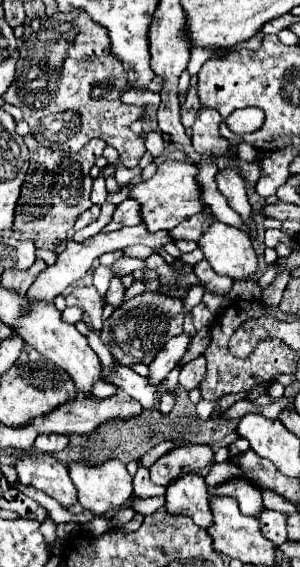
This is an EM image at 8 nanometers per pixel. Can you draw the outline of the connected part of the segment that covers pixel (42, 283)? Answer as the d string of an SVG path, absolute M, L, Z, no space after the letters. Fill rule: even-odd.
M142 225L124 227L124 229L118 229L118 231L110 231L110 233L98 233L98 235L90 237L90 239L86 239L84 243L76 243L74 239L68 239L66 249L58 255L56 263L50 265L50 267L46 267L46 269L36 277L36 281L34 281L32 287L28 289L26 297L32 299L32 301L54 301L54 297L60 295L60 293L64 293L66 287L70 287L70 285L74 285L76 281L80 281L80 279L90 271L92 263L94 263L100 255L104 255L104 253L108 253L108 251L120 251L120 249L126 249L126 247L130 247L130 245L148 245L148 247L152 247L152 249L156 249L156 247L164 247L166 243L174 243L174 239L172 239L172 235L170 235L168 231L156 231L156 233L152 233L152 231L148 231L146 227L142 227Z

